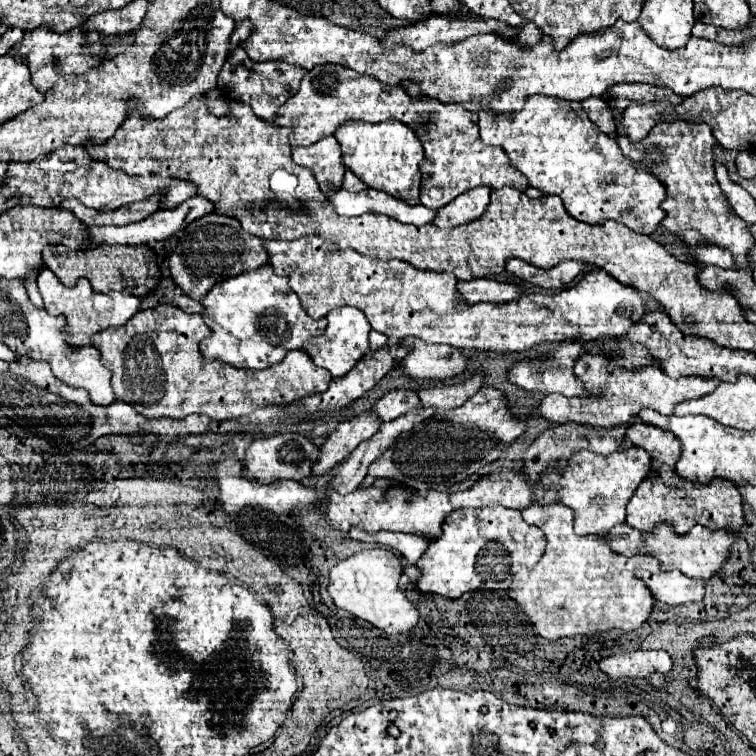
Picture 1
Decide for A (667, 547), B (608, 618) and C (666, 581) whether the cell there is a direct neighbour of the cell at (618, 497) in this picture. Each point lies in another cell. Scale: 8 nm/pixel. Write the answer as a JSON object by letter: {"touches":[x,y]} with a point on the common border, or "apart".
{"A":{"touches":[616,524]},"B":{"touches":[573,521]},"C":"apart"}

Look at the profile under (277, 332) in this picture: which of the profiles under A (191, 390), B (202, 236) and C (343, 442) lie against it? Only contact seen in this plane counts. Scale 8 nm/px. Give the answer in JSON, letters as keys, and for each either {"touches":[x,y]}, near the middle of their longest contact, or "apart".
{"A":{"touches":[227,363]},"B":{"touches":[230,278]},"C":"apart"}

